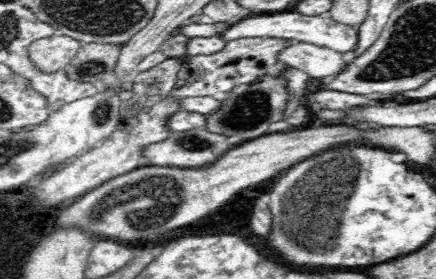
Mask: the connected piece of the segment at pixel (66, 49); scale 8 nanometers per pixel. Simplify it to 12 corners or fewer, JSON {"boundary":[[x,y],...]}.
{"boundary":[[55,33],[28,51],[38,71],[56,73],[76,57],[77,39]]}

